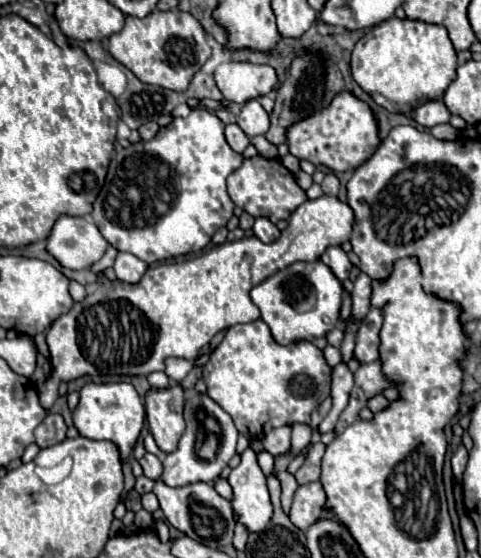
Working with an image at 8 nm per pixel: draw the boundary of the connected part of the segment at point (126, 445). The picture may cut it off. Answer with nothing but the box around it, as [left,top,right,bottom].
[71,381,145,463]

